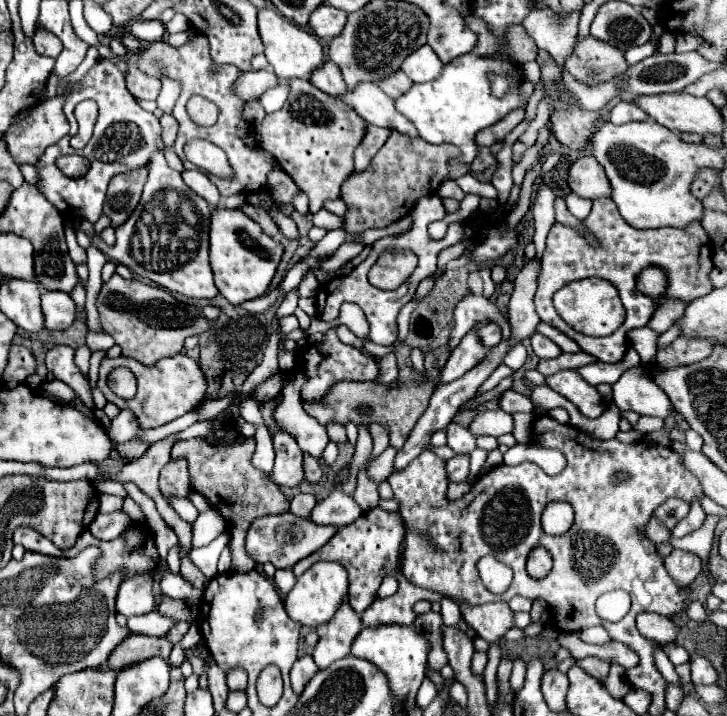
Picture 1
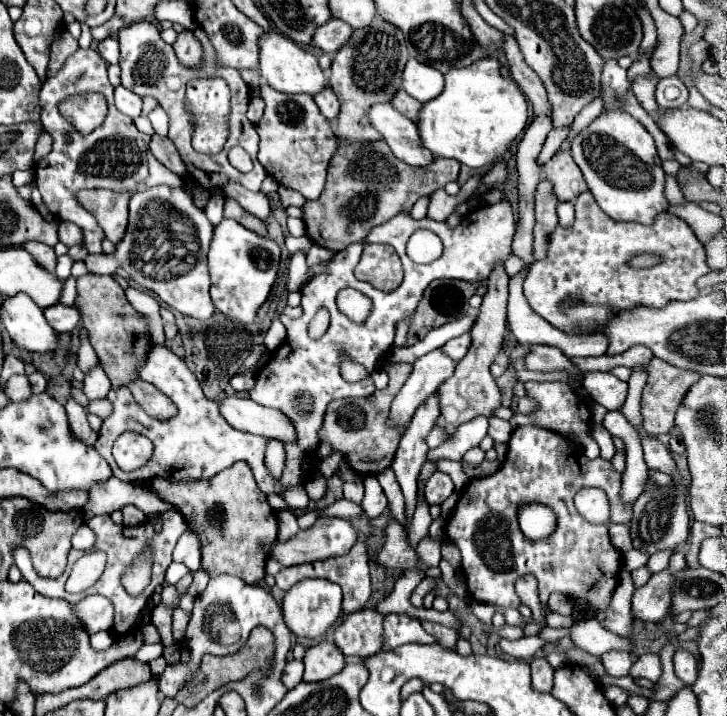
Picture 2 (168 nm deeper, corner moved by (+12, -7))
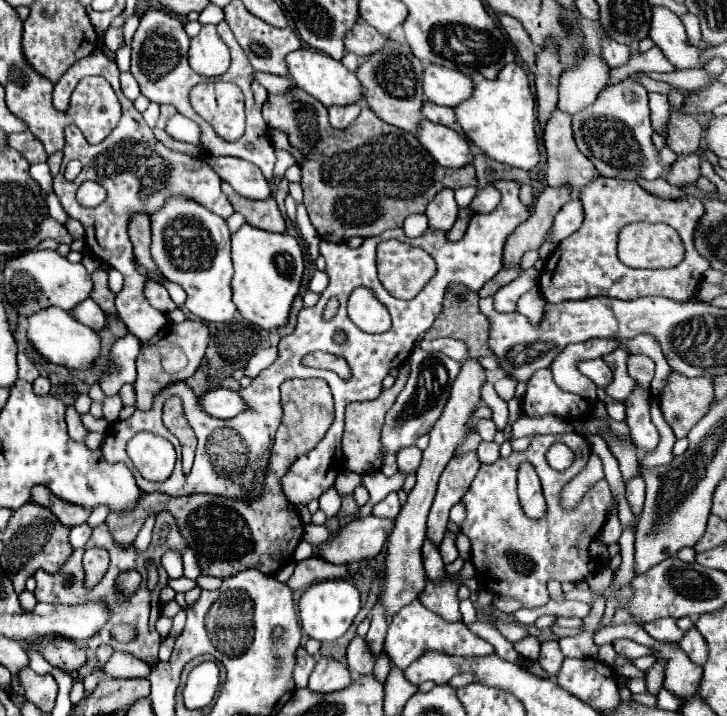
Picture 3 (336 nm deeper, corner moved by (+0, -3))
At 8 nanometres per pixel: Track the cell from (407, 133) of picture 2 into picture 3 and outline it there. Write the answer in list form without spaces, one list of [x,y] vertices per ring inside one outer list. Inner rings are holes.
[[[424,119],[420,121],[416,137],[420,139],[420,143],[424,143],[424,147],[430,151],[430,155],[434,155],[434,159],[442,167],[458,169],[474,161],[468,141],[454,129]]]

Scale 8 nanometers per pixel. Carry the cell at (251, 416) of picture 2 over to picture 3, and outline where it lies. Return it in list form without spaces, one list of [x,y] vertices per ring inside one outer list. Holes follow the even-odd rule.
[[[210,389],[200,397],[200,407],[218,419],[230,419],[236,417],[240,411],[244,411],[244,399],[232,389]]]

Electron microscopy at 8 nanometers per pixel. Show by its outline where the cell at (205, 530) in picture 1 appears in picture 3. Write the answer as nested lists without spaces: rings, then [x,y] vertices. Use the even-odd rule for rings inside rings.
[[[184,549],[182,555],[184,555],[184,577],[188,577],[188,579],[196,579],[196,577],[200,575],[200,569],[198,569],[194,551],[192,551],[192,549]]]

